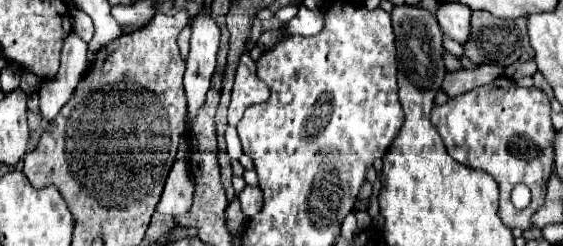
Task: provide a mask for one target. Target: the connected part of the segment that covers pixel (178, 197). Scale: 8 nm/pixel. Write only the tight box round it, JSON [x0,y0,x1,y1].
[157,160,193,216]

